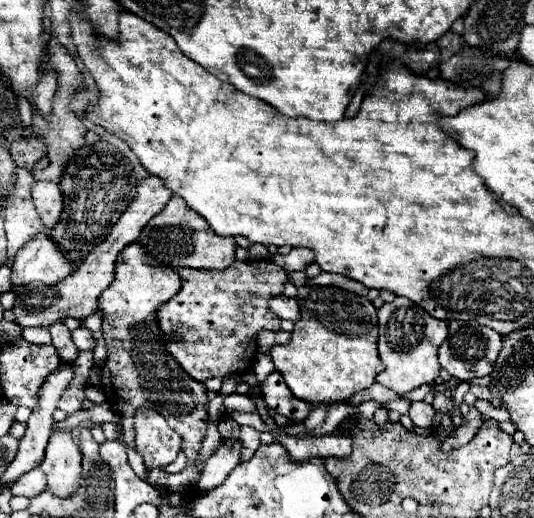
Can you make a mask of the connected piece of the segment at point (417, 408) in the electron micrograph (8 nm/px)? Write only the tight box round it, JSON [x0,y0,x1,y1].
[410,401,434,427]

